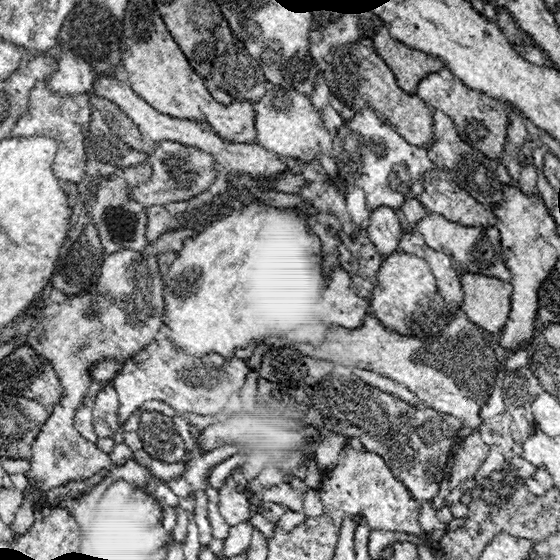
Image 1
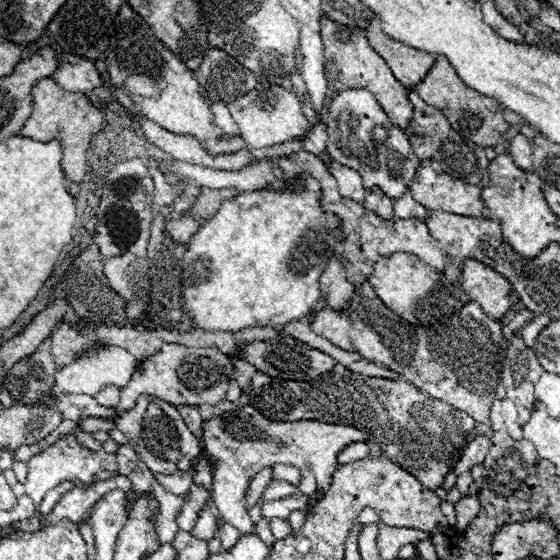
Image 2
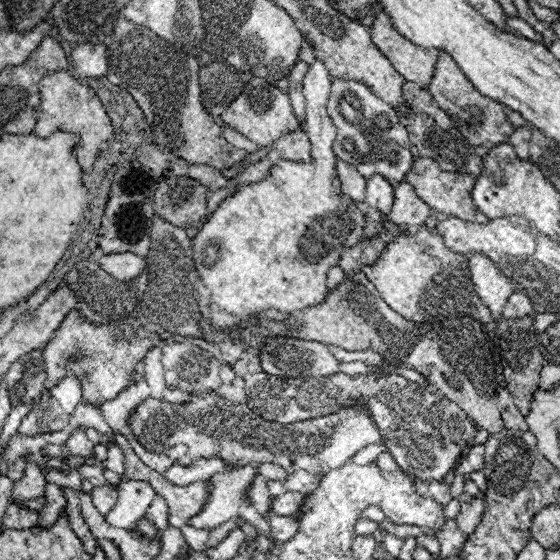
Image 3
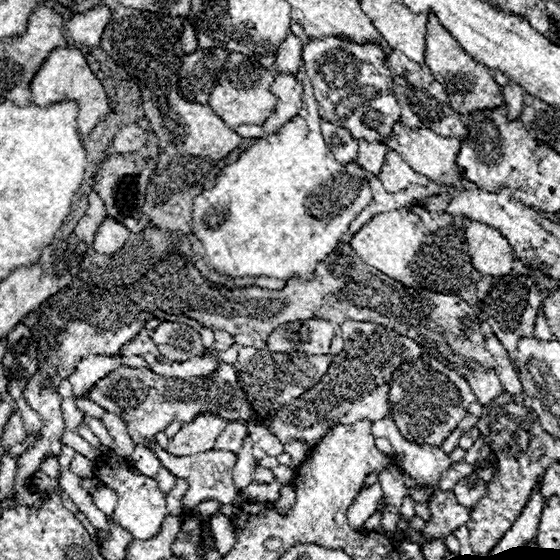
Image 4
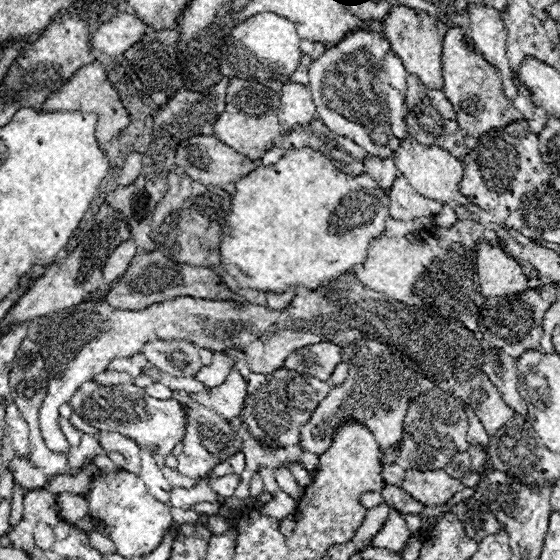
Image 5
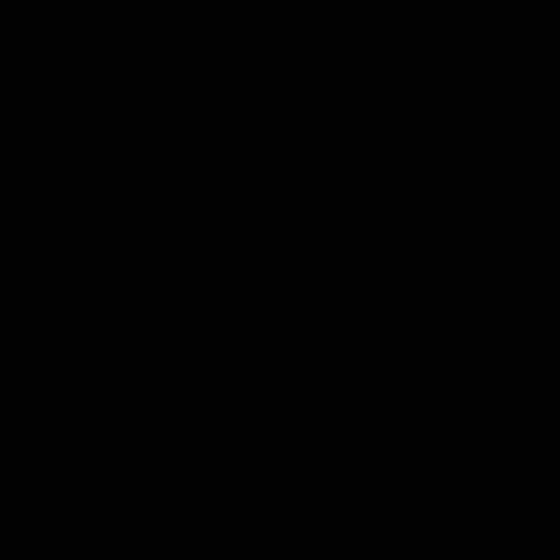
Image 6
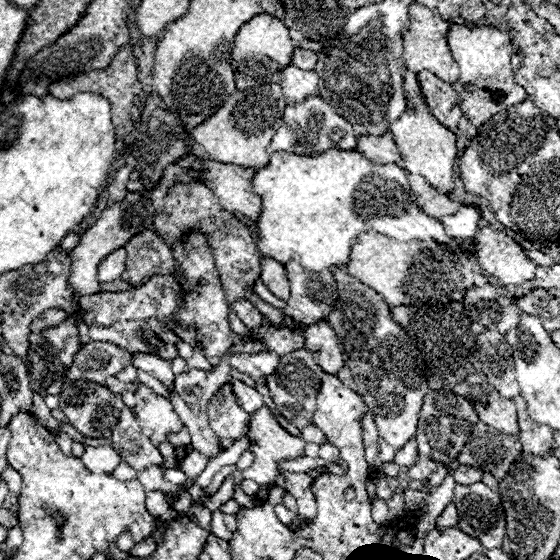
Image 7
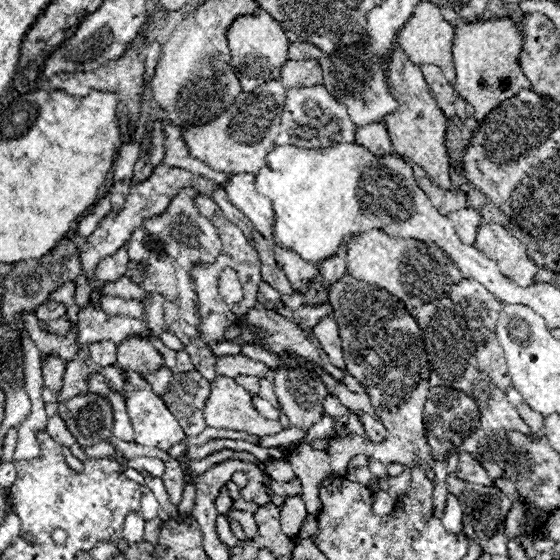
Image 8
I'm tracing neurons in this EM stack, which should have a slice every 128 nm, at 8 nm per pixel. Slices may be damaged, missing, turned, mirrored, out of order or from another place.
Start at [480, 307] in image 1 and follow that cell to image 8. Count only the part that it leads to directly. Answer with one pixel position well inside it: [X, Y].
[494, 240]

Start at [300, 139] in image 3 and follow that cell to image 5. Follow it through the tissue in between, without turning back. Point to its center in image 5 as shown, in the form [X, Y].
[297, 105]

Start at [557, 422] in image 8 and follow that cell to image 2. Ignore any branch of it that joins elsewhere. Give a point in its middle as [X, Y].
[537, 538]

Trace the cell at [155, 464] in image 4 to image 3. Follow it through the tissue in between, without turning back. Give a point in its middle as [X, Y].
[135, 498]

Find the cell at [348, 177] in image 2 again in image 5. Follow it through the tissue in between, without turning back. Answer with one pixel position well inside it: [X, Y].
[343, 152]

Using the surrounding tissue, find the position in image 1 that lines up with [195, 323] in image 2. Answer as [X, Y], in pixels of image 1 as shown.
[196, 321]

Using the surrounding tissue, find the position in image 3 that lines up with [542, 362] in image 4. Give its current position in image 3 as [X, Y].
[548, 391]

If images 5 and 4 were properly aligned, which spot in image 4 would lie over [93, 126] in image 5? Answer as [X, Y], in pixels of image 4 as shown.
[82, 105]

